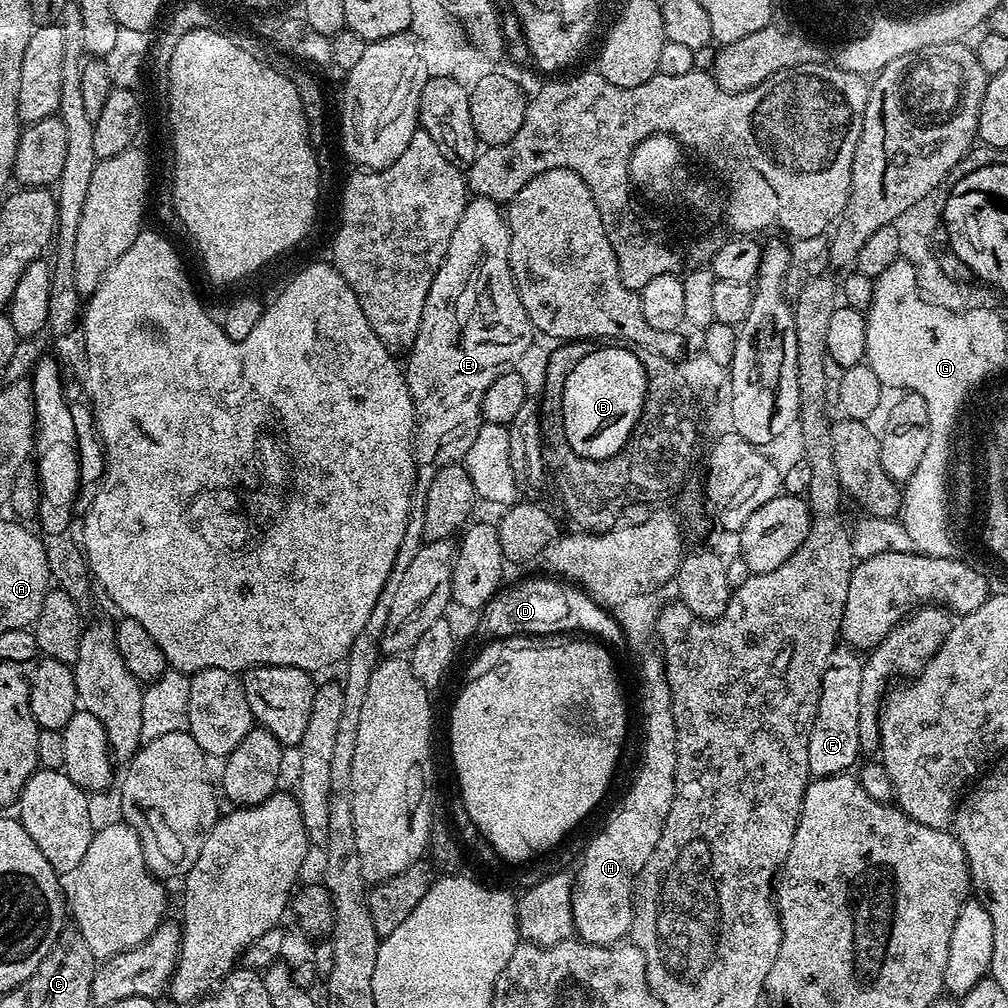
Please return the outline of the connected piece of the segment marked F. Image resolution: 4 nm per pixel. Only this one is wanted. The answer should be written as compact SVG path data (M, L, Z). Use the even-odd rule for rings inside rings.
M847 646L837 647L830 654L828 665L822 674L818 710L814 714L810 730L808 770L813 777L839 776L857 767L861 759L859 756L862 756L858 734L858 692L861 686L861 657Z

